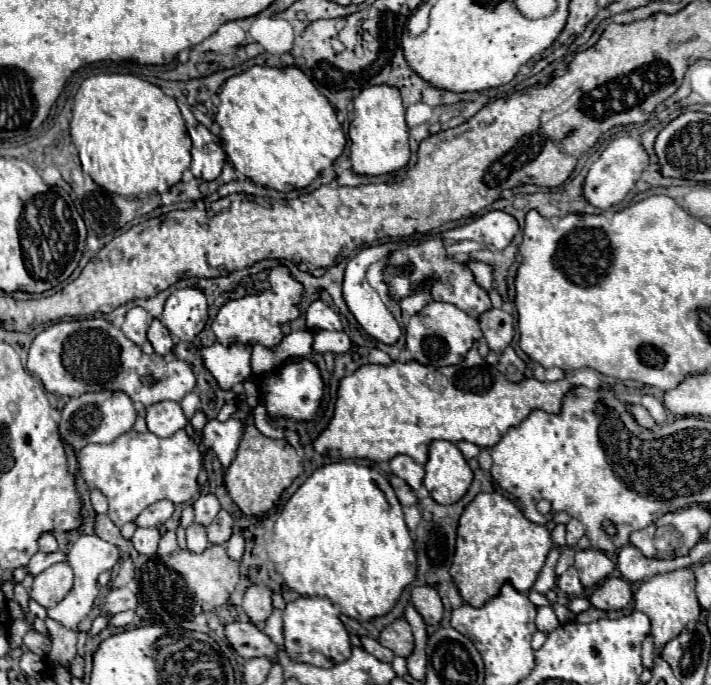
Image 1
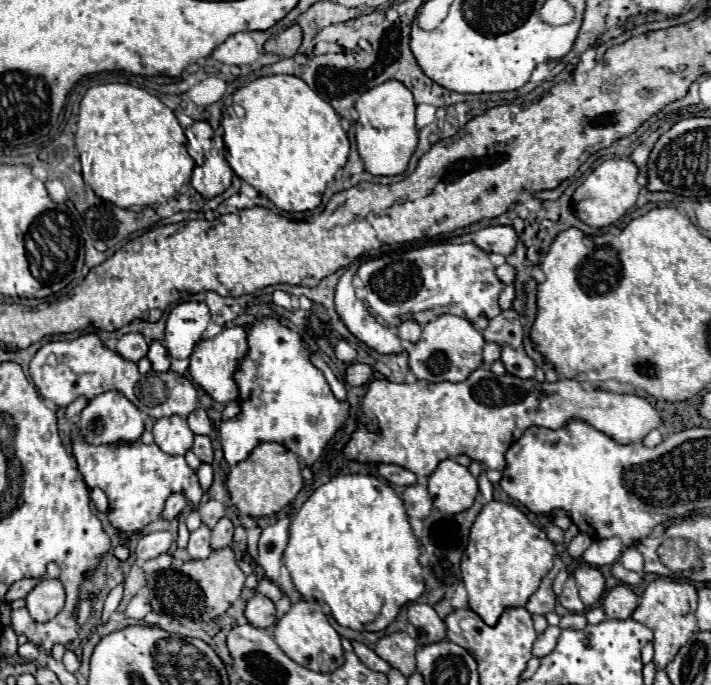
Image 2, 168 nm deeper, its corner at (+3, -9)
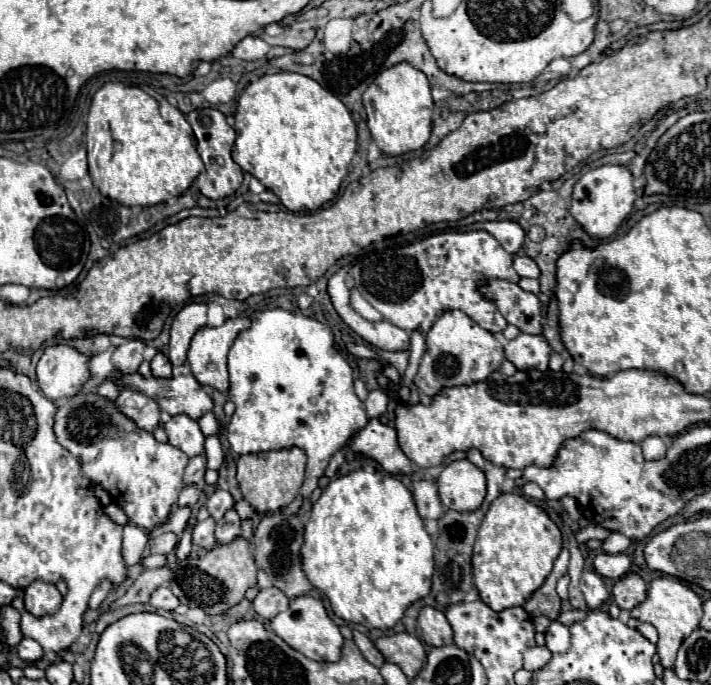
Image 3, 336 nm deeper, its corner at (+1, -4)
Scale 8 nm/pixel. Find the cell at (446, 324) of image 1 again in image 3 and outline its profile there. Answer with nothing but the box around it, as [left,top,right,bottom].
[415,311,505,399]

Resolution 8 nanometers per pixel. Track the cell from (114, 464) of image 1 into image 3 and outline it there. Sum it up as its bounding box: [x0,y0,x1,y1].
[53,391,189,531]

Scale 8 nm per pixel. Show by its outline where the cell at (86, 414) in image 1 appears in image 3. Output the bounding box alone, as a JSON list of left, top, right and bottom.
[115,389,159,431]

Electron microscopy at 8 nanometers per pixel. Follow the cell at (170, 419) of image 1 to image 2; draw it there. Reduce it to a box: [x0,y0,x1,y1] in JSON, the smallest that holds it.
[153,416,193,454]

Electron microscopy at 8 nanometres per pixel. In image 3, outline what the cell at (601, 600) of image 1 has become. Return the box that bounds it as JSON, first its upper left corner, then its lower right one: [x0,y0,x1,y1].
[613,573,647,611]

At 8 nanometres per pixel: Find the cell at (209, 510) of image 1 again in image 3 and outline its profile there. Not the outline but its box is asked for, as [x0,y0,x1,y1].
[207,489,235,521]

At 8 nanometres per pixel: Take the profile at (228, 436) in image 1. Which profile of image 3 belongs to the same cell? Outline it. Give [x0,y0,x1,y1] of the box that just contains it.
[227,309,367,515]

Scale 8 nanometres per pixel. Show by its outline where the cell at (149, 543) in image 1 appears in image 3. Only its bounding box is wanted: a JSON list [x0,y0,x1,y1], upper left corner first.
[149,533,179,555]

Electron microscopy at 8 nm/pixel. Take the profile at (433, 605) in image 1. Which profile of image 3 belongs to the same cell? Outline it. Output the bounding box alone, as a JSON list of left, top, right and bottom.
[419,607,453,647]

